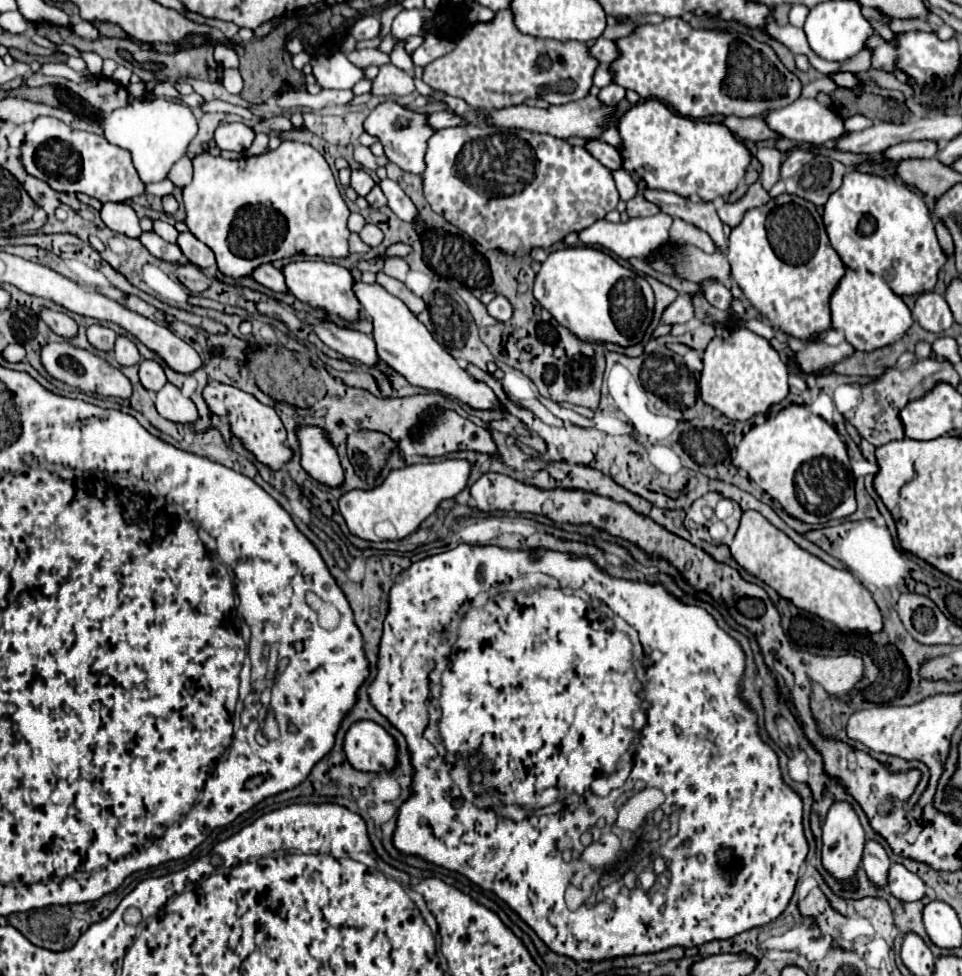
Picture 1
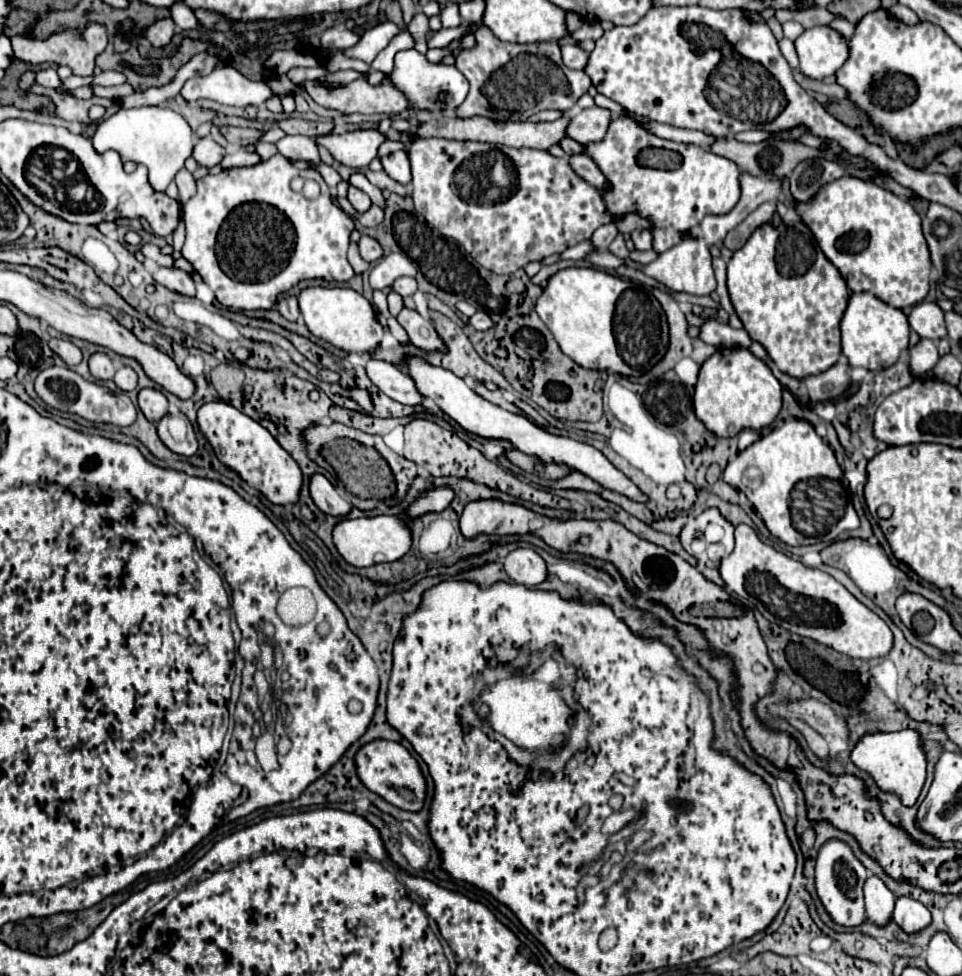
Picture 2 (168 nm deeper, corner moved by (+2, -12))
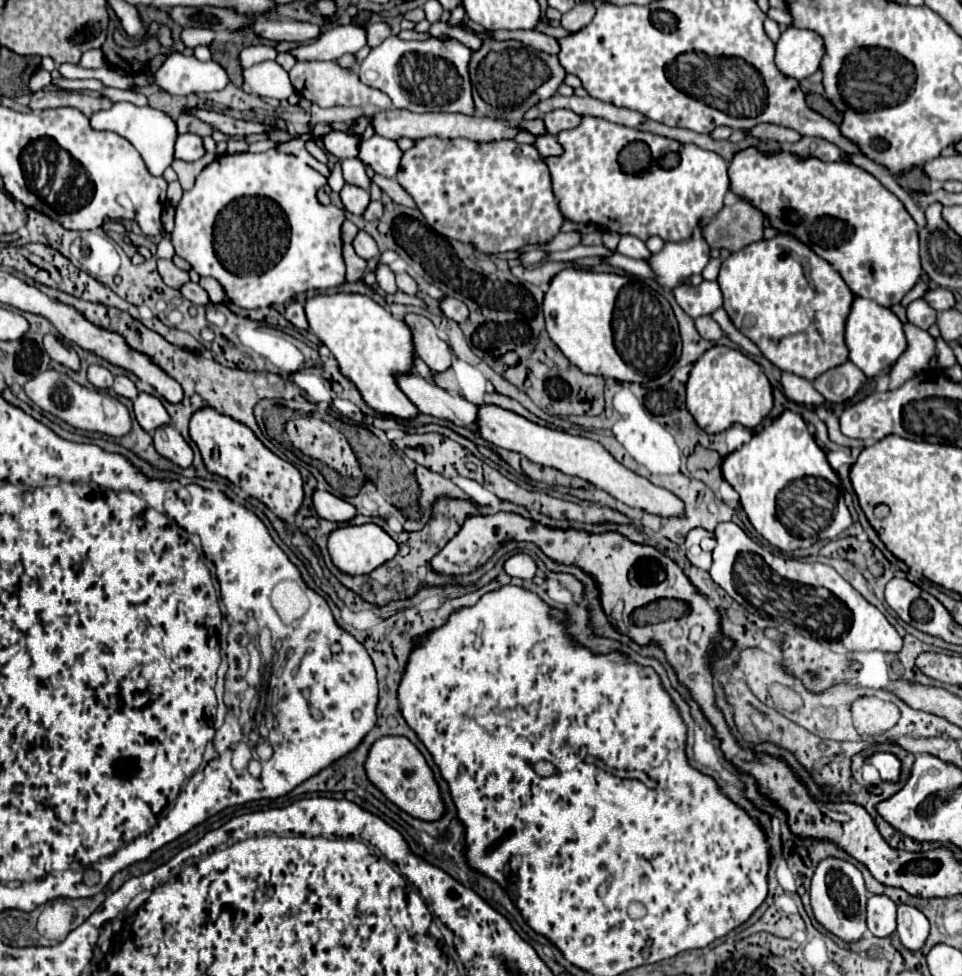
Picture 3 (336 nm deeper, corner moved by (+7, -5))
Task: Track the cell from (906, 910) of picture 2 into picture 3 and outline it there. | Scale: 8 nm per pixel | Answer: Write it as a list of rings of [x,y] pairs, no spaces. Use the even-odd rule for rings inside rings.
[[[901,904],[897,906],[897,934],[905,948],[919,950],[929,936],[929,920],[915,906]]]

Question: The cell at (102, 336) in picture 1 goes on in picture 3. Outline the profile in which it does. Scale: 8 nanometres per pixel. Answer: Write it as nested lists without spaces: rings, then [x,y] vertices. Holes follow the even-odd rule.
[[[91,364],[91,366],[89,366],[87,378],[89,378],[89,382],[91,382],[95,388],[99,388],[99,390],[105,390],[105,388],[109,388],[109,386],[113,384],[113,374],[111,374],[107,368],[99,366],[99,364]]]

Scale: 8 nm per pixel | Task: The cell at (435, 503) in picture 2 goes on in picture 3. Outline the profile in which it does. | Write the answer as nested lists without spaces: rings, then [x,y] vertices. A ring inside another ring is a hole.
[[[373,522],[361,524],[361,526],[349,524],[343,528],[337,528],[329,534],[329,542],[331,542],[331,546],[329,546],[331,560],[345,574],[369,574],[371,570],[375,570],[383,562],[391,560],[399,550],[397,542],[381,526],[377,526]]]

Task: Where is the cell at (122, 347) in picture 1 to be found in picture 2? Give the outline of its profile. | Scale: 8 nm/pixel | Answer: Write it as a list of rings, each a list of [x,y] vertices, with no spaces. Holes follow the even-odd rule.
[[[120,367],[114,375],[114,383],[122,391],[132,391],[132,389],[136,389],[136,373],[130,367]]]

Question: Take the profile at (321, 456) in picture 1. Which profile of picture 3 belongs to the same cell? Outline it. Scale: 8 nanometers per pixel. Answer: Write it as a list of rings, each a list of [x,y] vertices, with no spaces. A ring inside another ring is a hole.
[[[325,490],[313,492],[313,506],[321,518],[333,522],[347,522],[355,516],[355,506],[347,504],[343,498],[337,498],[335,494]]]

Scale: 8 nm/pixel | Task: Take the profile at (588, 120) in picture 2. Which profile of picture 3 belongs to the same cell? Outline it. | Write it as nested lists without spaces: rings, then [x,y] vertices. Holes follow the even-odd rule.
[[[553,110],[553,112],[543,116],[543,122],[545,122],[547,132],[557,136],[563,130],[577,128],[581,124],[581,116],[573,114],[573,110]]]

